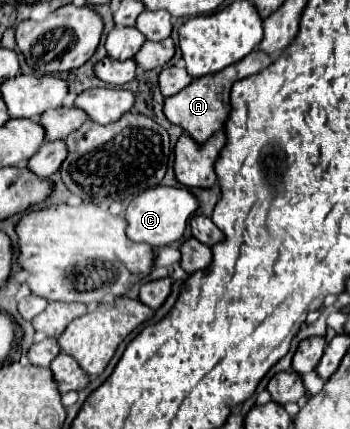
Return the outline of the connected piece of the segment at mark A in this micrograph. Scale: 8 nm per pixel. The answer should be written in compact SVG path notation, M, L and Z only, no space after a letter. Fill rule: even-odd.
M255 49L255 51L251 51L249 57L241 59L239 63L233 63L233 65L225 67L225 71L219 71L217 75L205 75L201 79L195 79L191 85L187 85L177 95L165 99L165 117L171 123L183 127L193 139L197 139L197 143L205 143L213 133L223 129L223 125L229 117L229 111L231 111L229 93L231 93L233 83L237 79L245 79L253 73L259 73L261 69L269 67L269 63L273 63L273 57Z

